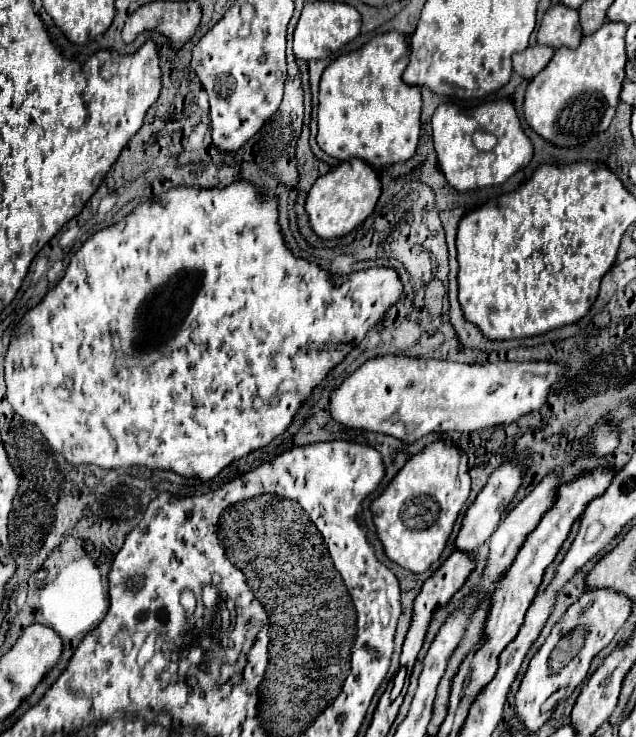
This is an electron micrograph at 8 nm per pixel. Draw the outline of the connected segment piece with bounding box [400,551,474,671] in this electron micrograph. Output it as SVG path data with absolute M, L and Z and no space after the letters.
M454 551L434 573L432 577L428 577L420 589L420 593L416 595L414 599L414 615L412 615L412 623L410 623L410 629L404 637L404 645L402 645L402 655L400 655L400 661L402 661L402 667L400 671L410 671L410 667L414 665L416 661L416 655L424 643L424 637L426 637L426 629L430 625L430 619L432 619L432 613L440 607L444 607L450 597L464 585L466 577L470 575L474 563L472 563L472 553L462 553L462 551Z

